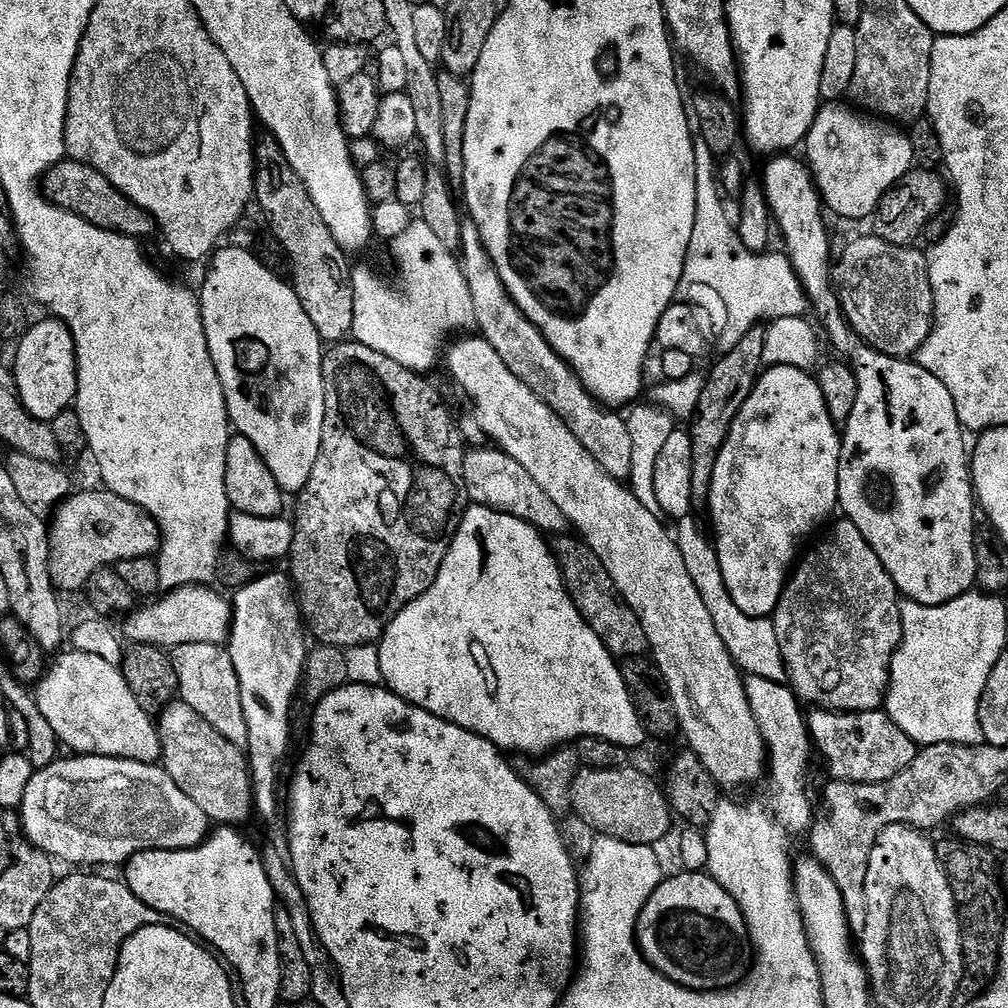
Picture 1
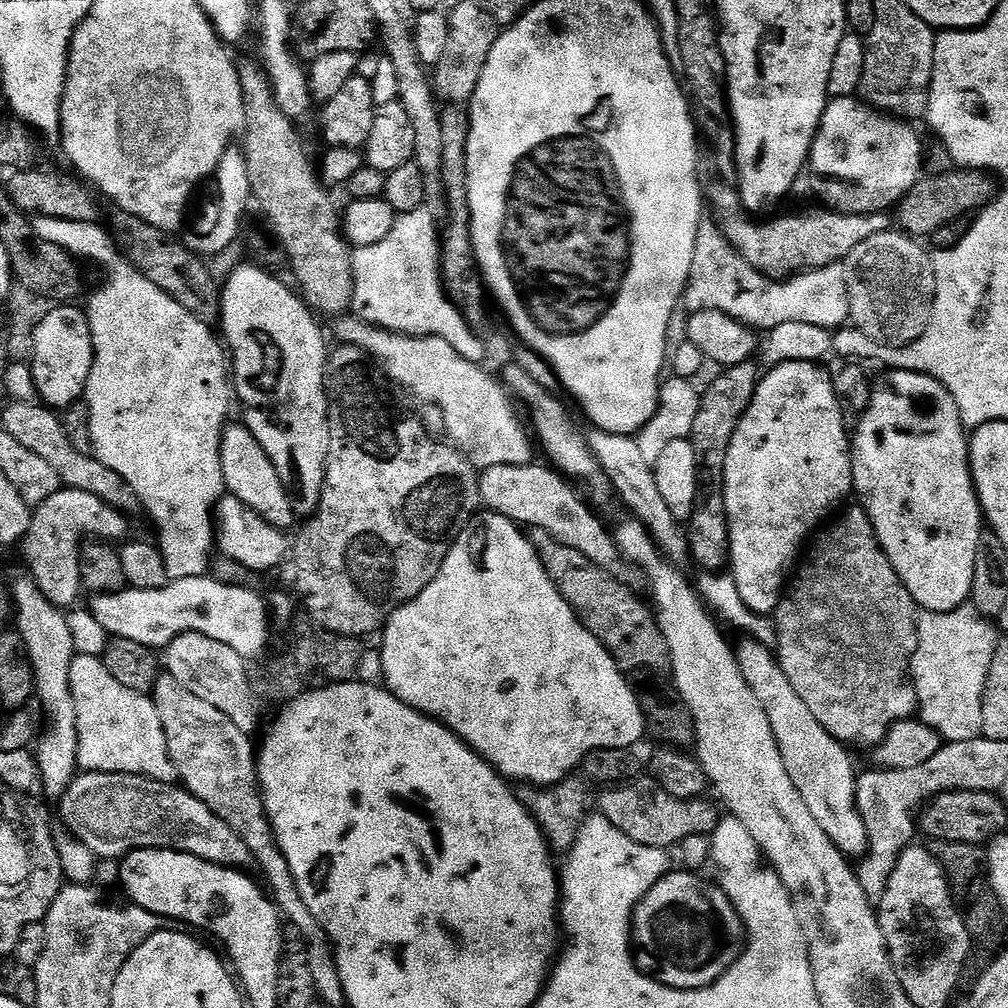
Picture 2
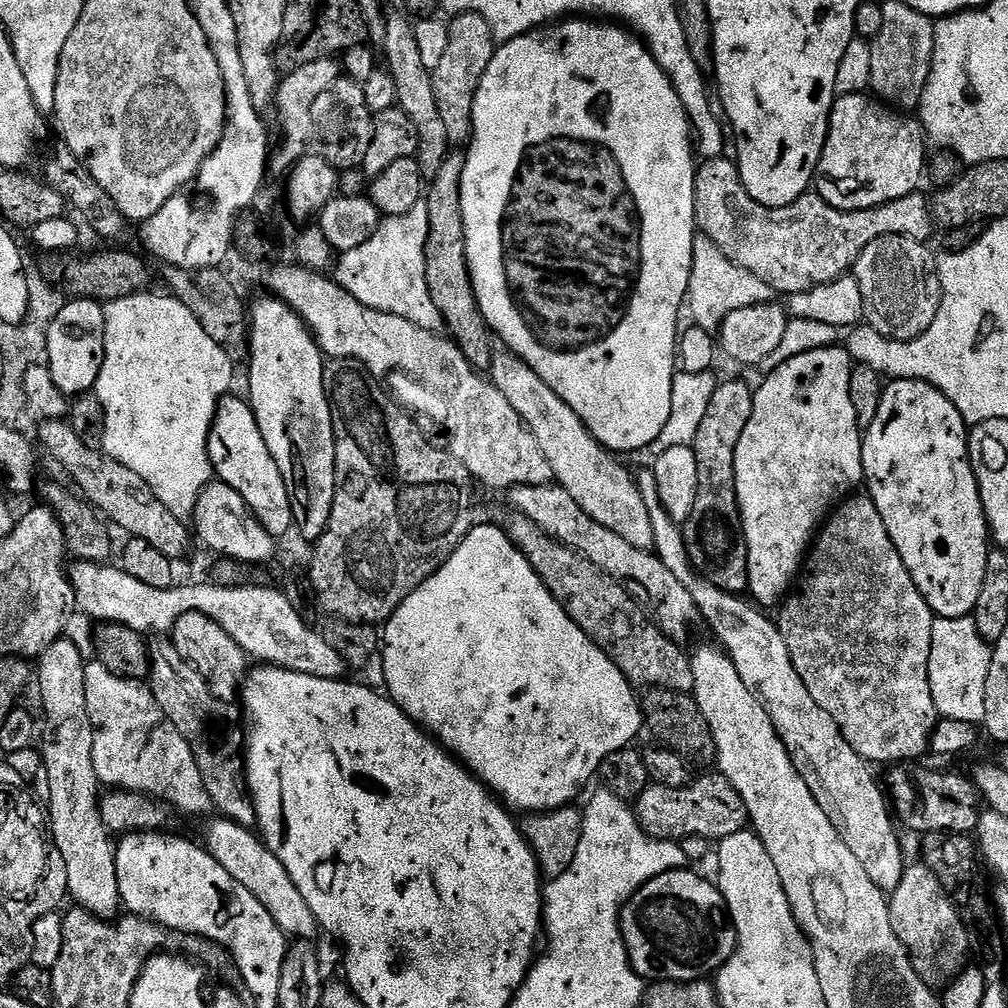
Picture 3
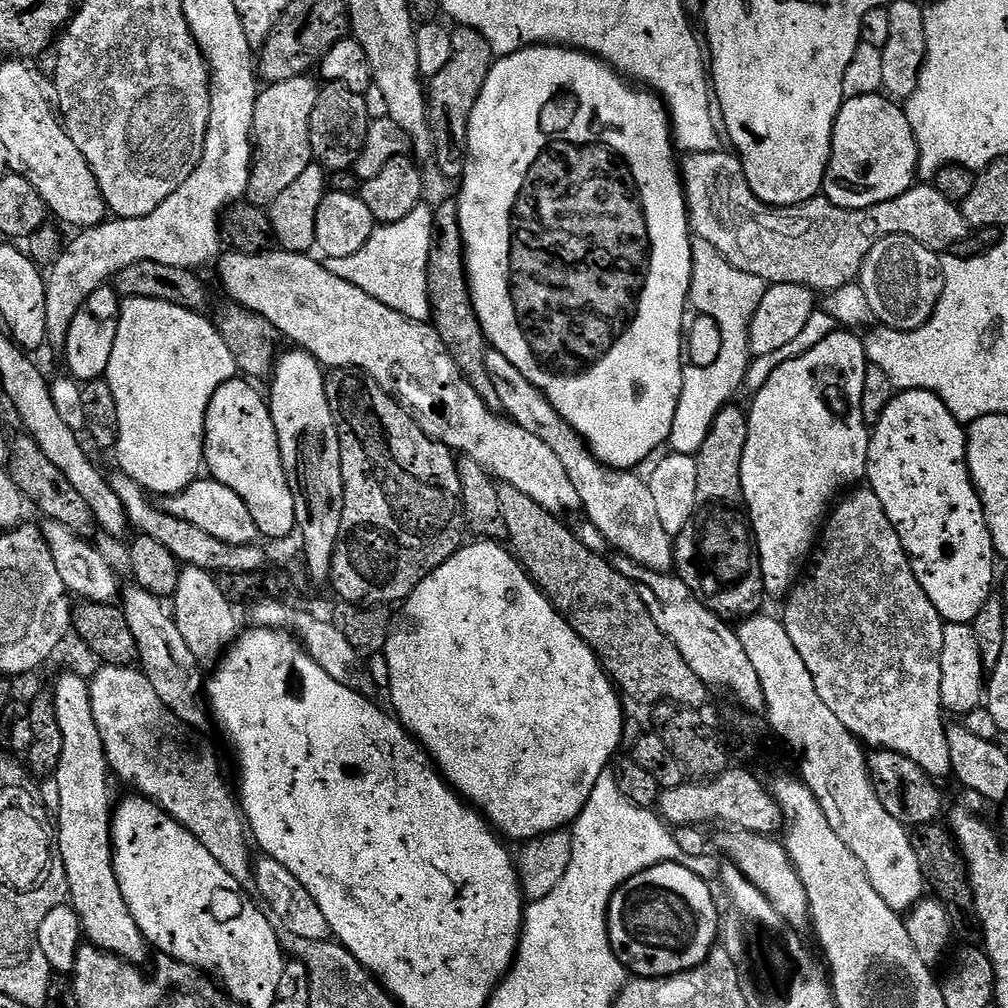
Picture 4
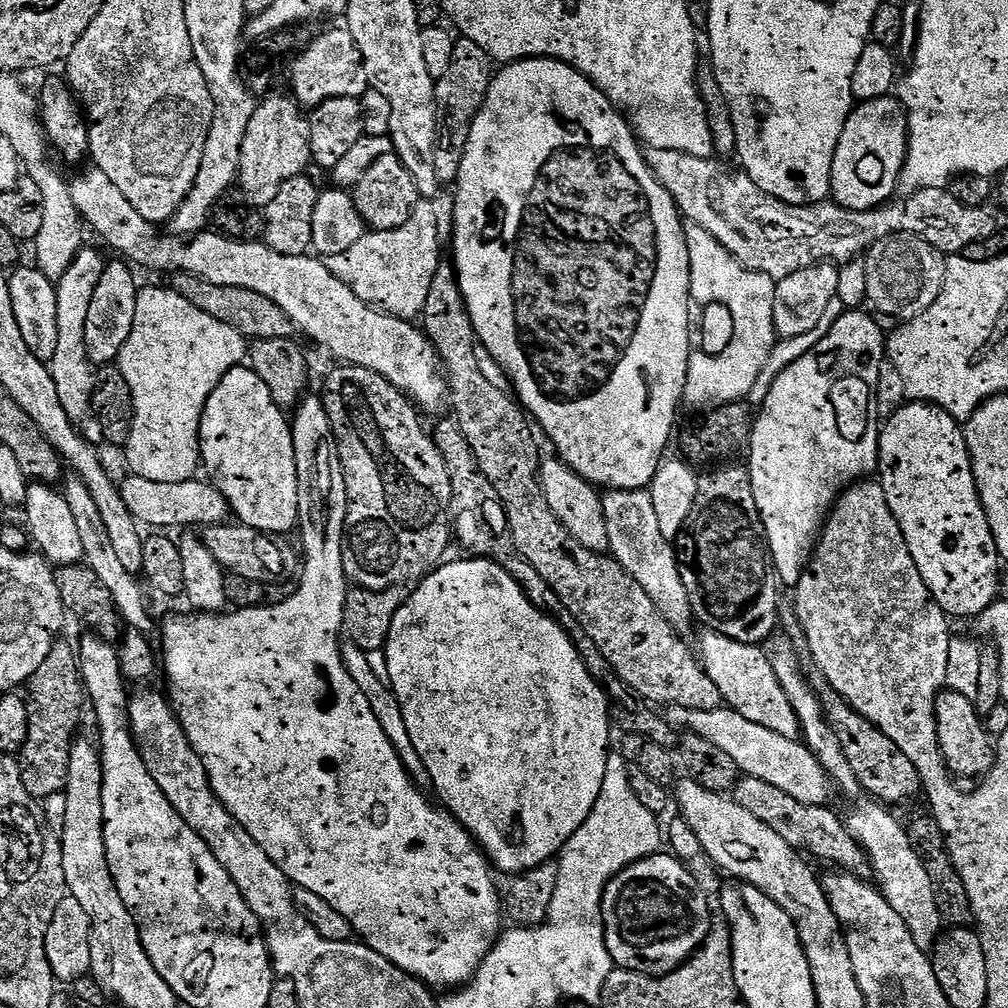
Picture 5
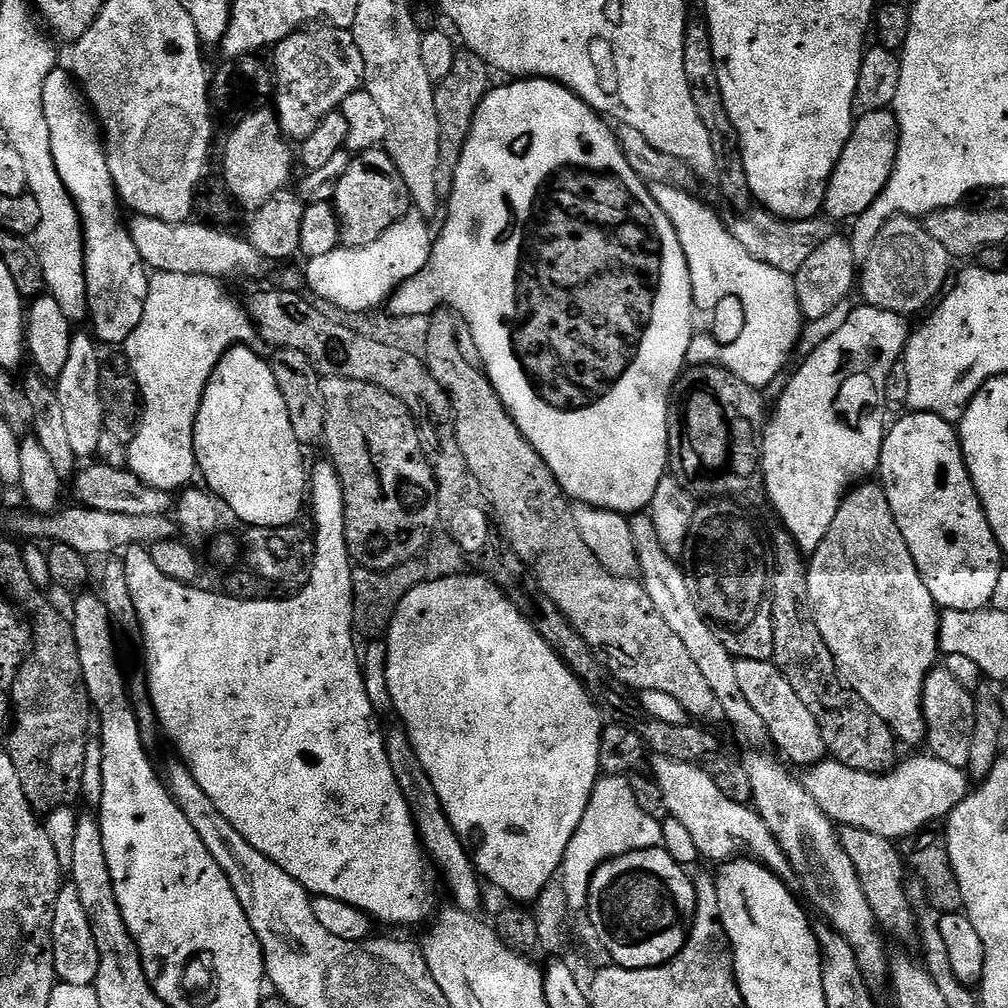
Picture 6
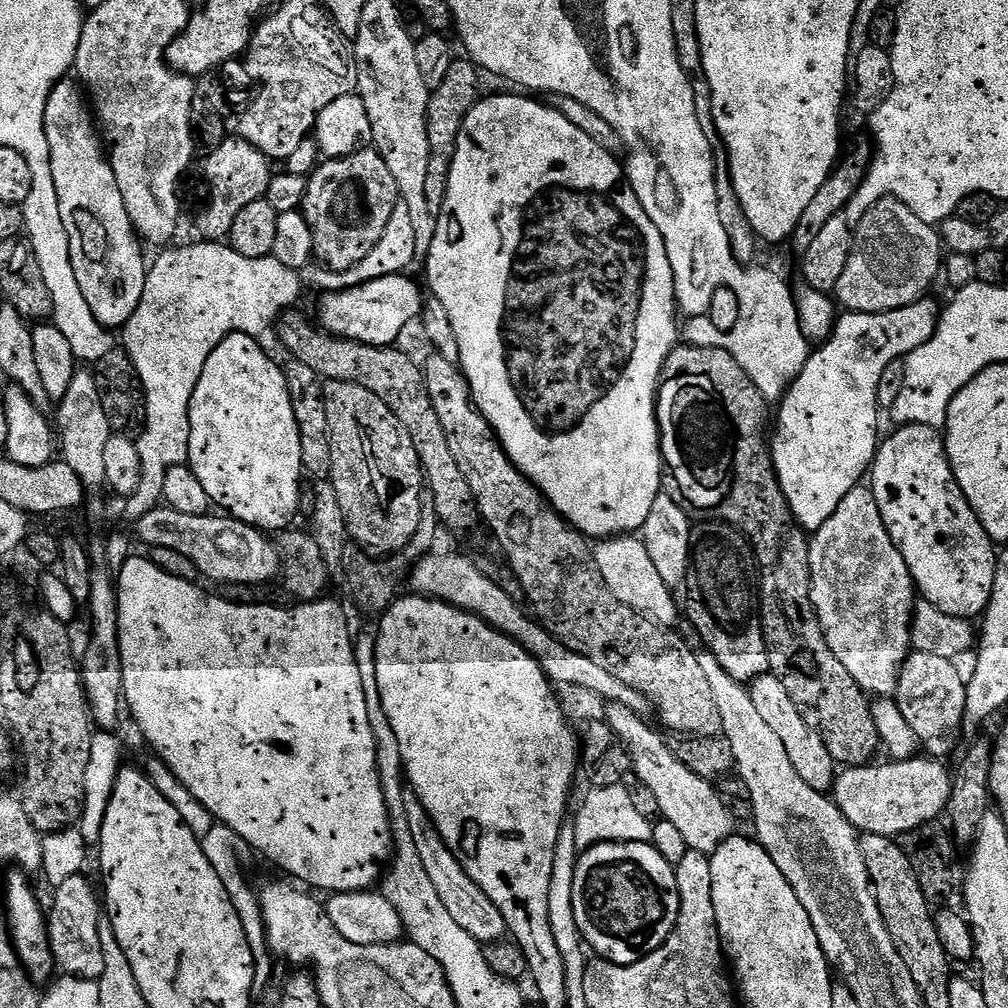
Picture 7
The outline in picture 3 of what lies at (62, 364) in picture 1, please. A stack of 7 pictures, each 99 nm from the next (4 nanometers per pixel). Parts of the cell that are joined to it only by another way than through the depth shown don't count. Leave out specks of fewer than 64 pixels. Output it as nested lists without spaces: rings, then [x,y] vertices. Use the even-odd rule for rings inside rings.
[[[69,299],[48,328],[46,365],[53,376],[54,384],[67,398],[93,391],[98,382],[98,374],[104,361],[106,338],[104,309],[105,305],[99,300]]]

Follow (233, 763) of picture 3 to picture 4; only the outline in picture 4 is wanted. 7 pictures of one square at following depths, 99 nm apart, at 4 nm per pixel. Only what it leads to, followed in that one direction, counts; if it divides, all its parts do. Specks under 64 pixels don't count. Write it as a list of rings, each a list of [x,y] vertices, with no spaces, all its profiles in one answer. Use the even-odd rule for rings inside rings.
[[[130,586],[128,590],[126,588],[122,594],[122,600],[123,596],[122,607],[136,639],[136,645],[140,648],[138,660],[143,665],[144,675],[150,678],[150,686],[154,686],[158,698],[162,698],[166,707],[183,724],[190,728],[204,730],[208,720],[210,724],[210,708],[202,695],[206,676],[205,673],[200,673],[201,665],[190,650],[190,646],[186,646],[186,638],[182,638],[175,617],[159,597],[140,587]],[[143,663],[148,665],[145,666]]]

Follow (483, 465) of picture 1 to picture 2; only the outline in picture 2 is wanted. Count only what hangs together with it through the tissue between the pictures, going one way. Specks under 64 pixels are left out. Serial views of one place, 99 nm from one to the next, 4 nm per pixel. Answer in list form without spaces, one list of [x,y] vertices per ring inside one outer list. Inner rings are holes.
[[[533,462],[522,466],[483,469],[478,476],[481,505],[487,511],[497,512],[499,516],[514,520],[521,526],[546,530],[550,538],[562,542],[562,546],[570,546],[570,550],[578,550],[578,554],[586,554],[594,566],[606,570],[621,584],[636,586],[640,578],[642,580],[641,569],[621,555],[615,535],[580,501],[579,496],[568,486],[569,481],[551,467],[548,468]]]

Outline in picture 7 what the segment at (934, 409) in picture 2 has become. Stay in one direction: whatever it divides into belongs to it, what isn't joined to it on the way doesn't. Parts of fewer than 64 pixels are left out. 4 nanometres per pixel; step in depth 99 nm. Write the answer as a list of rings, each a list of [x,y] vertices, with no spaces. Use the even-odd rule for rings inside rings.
[[[929,424],[900,426],[889,440],[887,437],[883,441],[878,453],[879,468],[881,474],[888,479],[888,488],[896,499],[896,520],[900,523],[902,548],[910,557],[912,574],[917,580],[919,591],[923,595],[925,592],[936,603],[935,607],[948,616],[983,617],[992,601],[992,595],[996,592],[998,548],[984,527],[969,493],[958,479],[941,429],[931,428]]]

